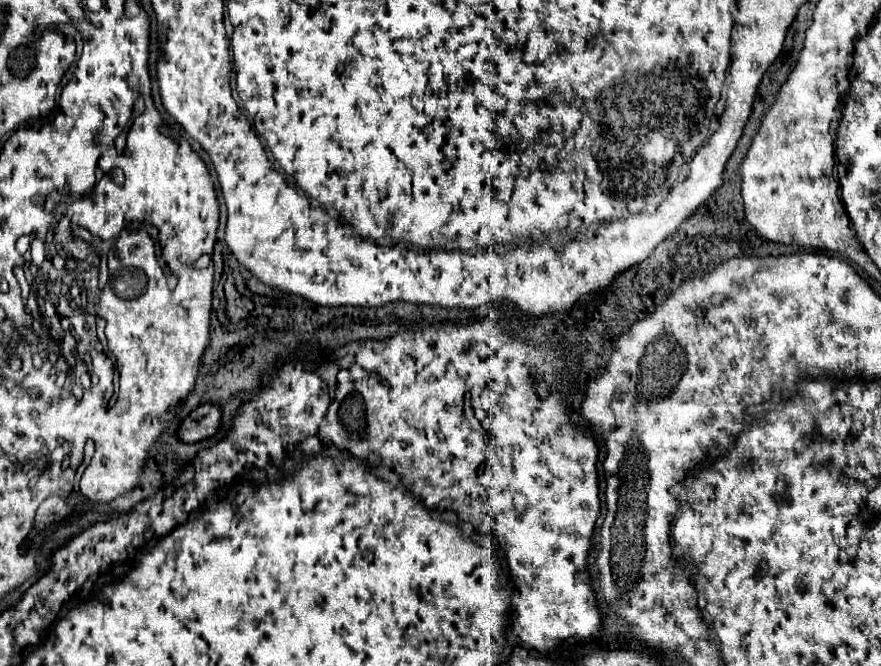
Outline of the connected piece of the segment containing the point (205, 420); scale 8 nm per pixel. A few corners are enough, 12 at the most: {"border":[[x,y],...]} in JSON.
{"border":[[221,405],[197,407],[181,425],[179,437],[197,443],[221,427]]}

